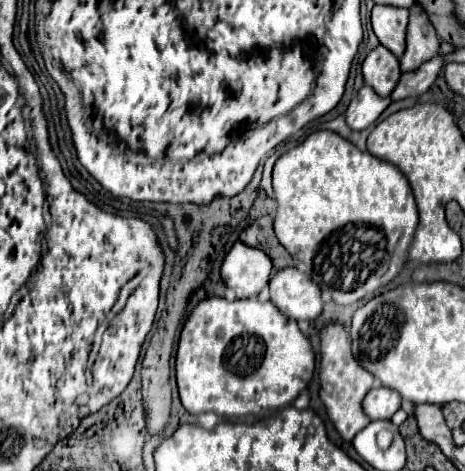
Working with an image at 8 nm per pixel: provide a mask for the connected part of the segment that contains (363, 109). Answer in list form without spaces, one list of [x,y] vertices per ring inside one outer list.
[[[363,86],[345,112],[347,126],[351,130],[369,128],[379,118],[379,114],[389,106],[389,102],[391,98],[379,98],[369,86]]]

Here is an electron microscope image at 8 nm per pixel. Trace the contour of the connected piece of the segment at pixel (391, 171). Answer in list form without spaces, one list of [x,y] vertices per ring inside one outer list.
[[[317,130],[311,136],[305,138],[305,142],[301,142],[297,148],[289,150],[287,154],[283,154],[273,168],[273,190],[275,190],[275,200],[279,204],[277,208],[277,216],[275,216],[275,234],[279,238],[279,242],[285,246],[285,250],[293,256],[293,260],[299,260],[307,274],[313,278],[313,282],[331,294],[335,304],[355,304],[355,302],[367,302],[369,298],[373,298],[373,292],[377,292],[379,288],[387,286],[405,266],[407,256],[409,256],[409,248],[411,242],[415,238],[415,230],[419,226],[419,216],[417,216],[417,206],[413,200],[413,192],[411,186],[407,184],[407,178],[393,166],[387,162],[381,162],[379,158],[371,156],[369,152],[361,152],[357,146],[353,146],[349,140],[341,138],[335,132],[329,130]]]

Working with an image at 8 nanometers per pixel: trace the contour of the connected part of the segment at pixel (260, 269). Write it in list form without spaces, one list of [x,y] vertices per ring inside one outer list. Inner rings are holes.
[[[237,242],[225,256],[221,278],[237,298],[255,298],[269,284],[273,272],[271,258],[259,248]]]

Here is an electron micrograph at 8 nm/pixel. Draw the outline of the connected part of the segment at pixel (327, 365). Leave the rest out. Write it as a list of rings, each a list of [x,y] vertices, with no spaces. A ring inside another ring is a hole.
[[[329,324],[323,334],[321,334],[321,370],[319,370],[319,396],[327,408],[327,414],[331,418],[331,422],[335,424],[337,432],[341,434],[343,440],[351,442],[355,438],[355,432],[363,430],[371,420],[369,416],[363,412],[363,398],[365,394],[373,388],[375,378],[361,368],[355,358],[351,356],[351,340],[345,332],[343,326],[339,324]]]

